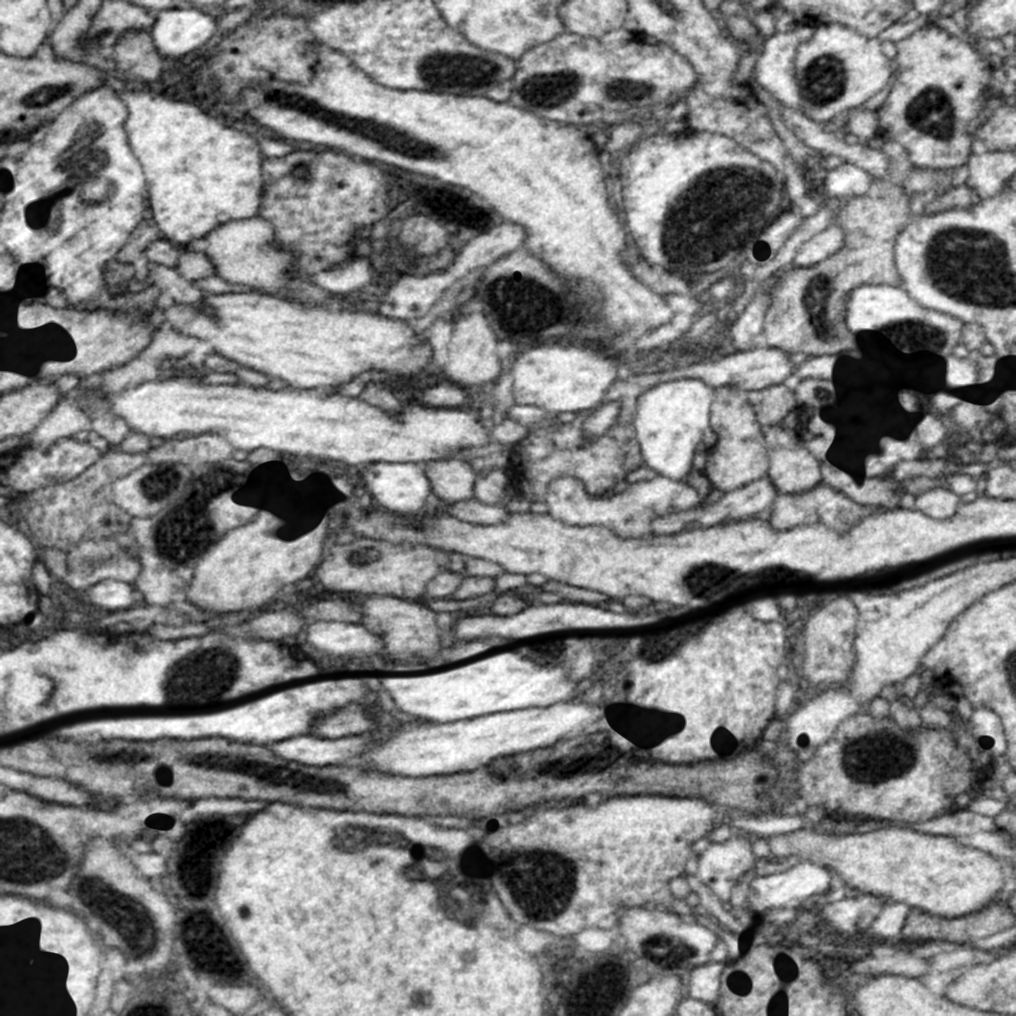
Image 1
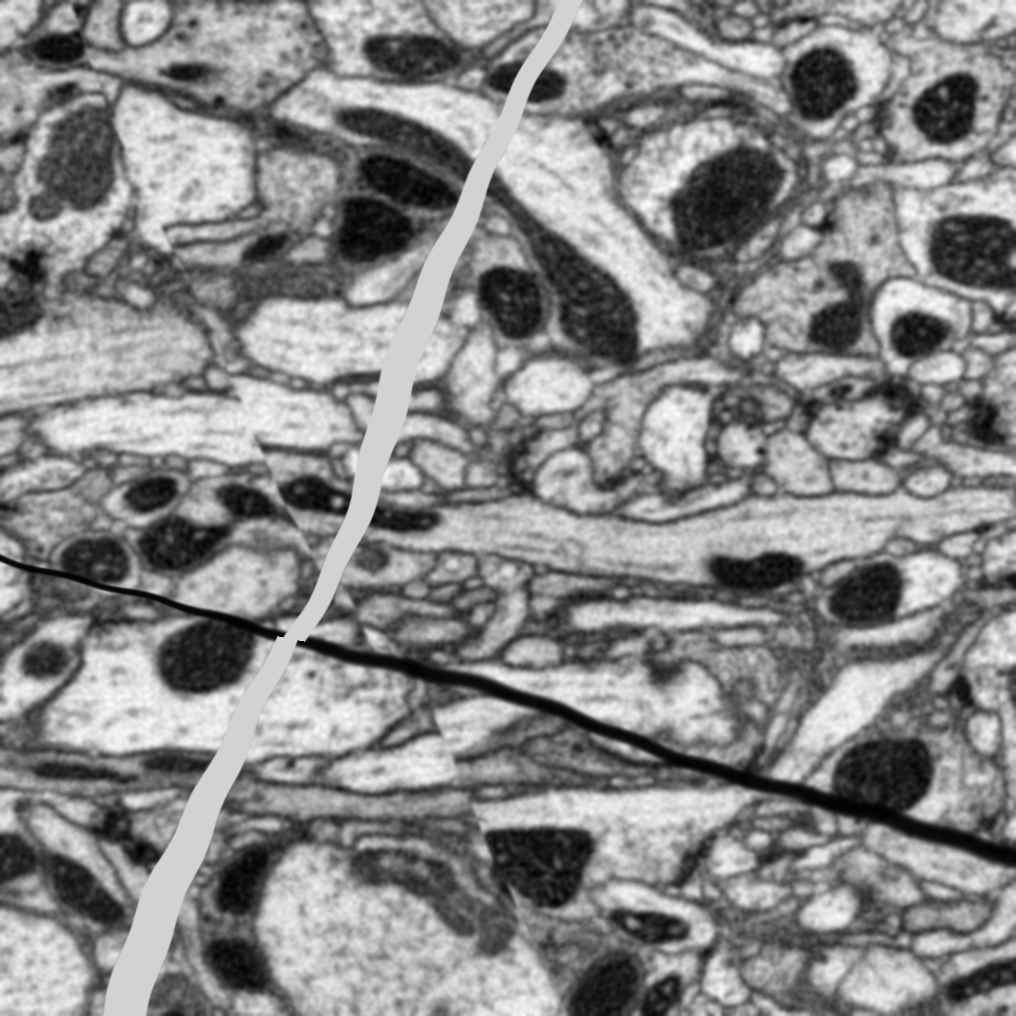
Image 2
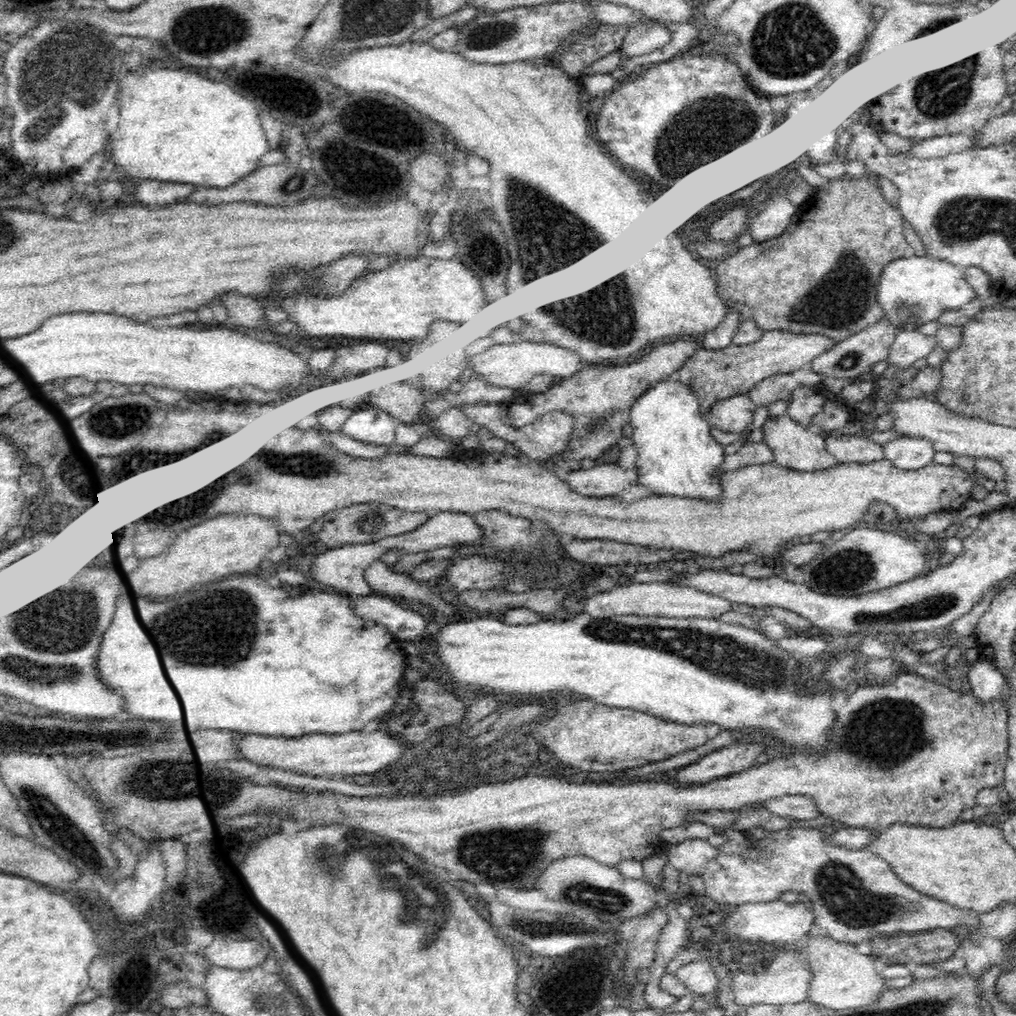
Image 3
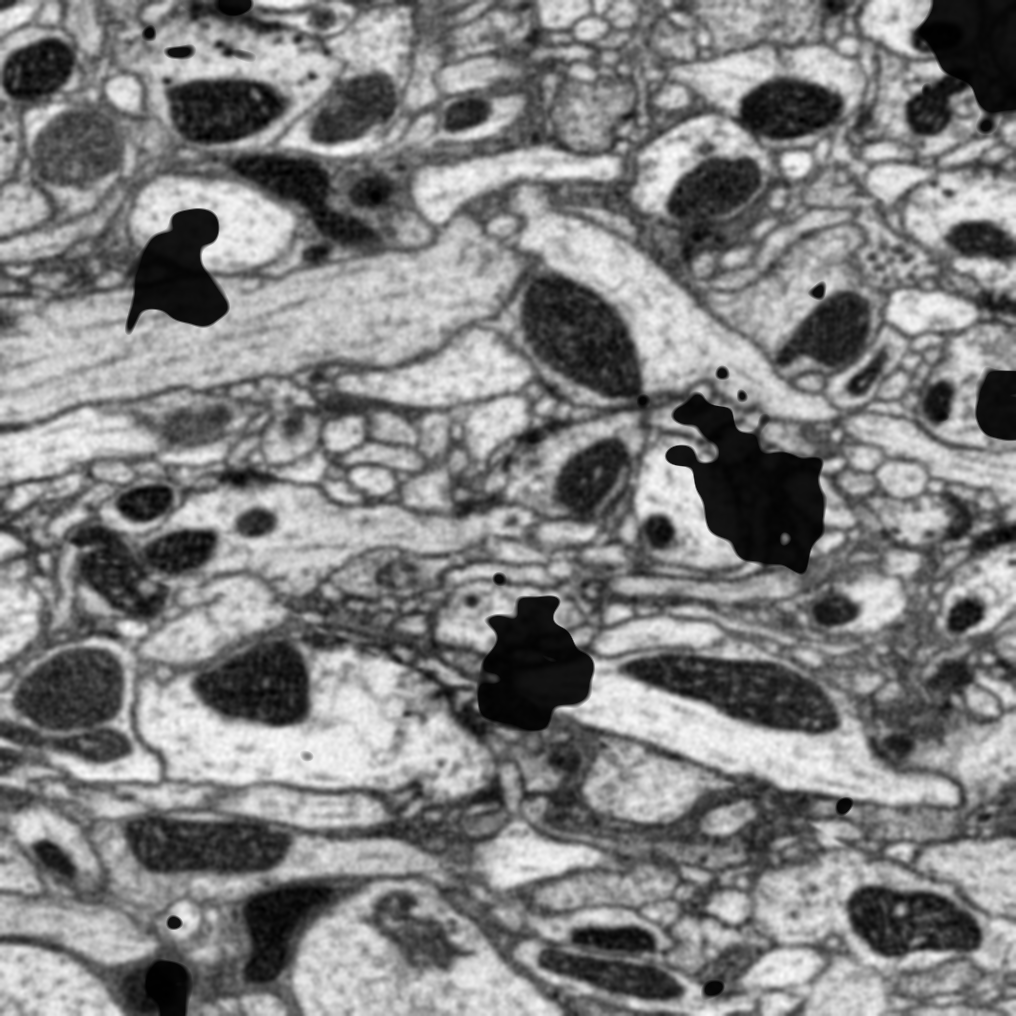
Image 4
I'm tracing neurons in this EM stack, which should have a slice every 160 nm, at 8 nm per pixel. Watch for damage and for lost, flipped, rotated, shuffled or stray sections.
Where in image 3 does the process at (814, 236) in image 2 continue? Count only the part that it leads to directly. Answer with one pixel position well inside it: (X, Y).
(775, 219)

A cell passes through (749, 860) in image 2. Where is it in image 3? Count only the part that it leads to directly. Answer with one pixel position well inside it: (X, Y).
(691, 857)

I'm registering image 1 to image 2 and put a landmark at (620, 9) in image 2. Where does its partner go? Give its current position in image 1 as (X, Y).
(616, 16)

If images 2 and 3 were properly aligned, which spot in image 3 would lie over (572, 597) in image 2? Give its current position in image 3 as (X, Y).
(562, 563)

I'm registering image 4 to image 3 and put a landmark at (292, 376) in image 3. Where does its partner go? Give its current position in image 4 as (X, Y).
(311, 443)

